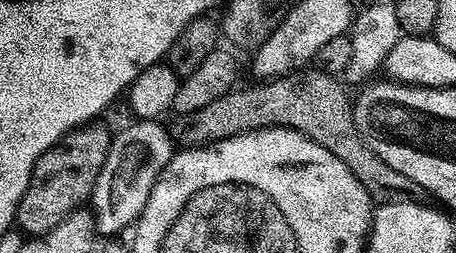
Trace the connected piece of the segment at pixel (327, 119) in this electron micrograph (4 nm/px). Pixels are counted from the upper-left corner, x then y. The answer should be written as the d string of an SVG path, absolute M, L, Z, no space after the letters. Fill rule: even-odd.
M300 69L298 71L290 71L288 75L277 75L266 81L255 81L252 87L243 87L244 85L236 86L235 90L225 93L225 97L217 97L217 101L212 101L210 105L204 105L203 108L197 109L193 113L185 113L178 116L174 121L175 124L170 124L169 130L176 144L182 145L184 148L203 147L206 143L220 143L222 139L228 139L234 135L240 135L246 131L259 131L263 127L288 127L297 133L301 133L305 137L309 137L313 141L317 141L317 145L321 145L321 149L329 149L329 153L333 153L333 157L337 157L337 161L341 161L349 169L349 173L353 173L353 177L357 177L357 181L361 181L364 189L370 193L372 200L376 204L380 203L427 203L429 196L425 189L421 189L421 185L417 185L417 181L412 181L410 177L405 177L405 173L397 173L397 169L393 169L393 165L385 165L385 161L381 161L381 157L377 157L377 153L373 153L373 149L369 149L369 145L364 139L359 136L359 132L355 129L355 112L353 110L353 99L349 94L348 88L333 75L326 75L324 71L318 69Z

